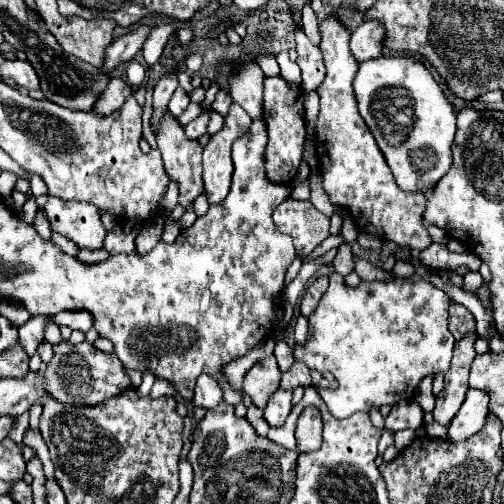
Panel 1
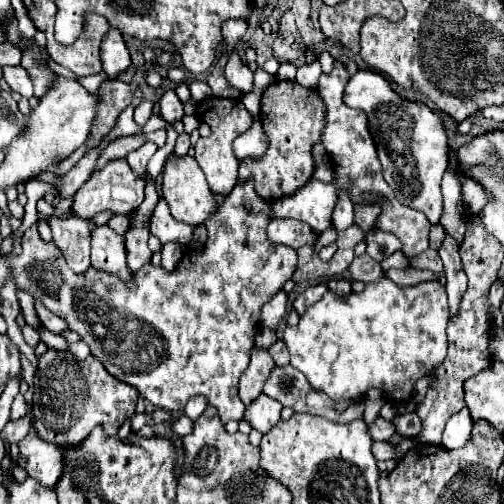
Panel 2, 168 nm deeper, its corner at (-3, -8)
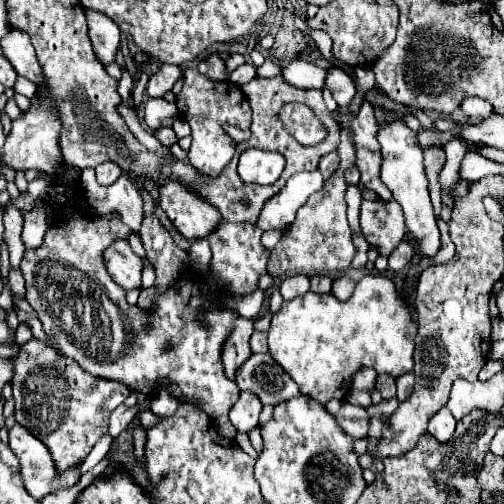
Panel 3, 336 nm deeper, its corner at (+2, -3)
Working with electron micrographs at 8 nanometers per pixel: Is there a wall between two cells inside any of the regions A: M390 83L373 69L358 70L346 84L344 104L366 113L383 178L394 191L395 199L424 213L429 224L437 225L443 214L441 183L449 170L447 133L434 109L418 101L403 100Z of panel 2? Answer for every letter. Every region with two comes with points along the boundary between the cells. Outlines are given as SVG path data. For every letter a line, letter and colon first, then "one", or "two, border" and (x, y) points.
A: one

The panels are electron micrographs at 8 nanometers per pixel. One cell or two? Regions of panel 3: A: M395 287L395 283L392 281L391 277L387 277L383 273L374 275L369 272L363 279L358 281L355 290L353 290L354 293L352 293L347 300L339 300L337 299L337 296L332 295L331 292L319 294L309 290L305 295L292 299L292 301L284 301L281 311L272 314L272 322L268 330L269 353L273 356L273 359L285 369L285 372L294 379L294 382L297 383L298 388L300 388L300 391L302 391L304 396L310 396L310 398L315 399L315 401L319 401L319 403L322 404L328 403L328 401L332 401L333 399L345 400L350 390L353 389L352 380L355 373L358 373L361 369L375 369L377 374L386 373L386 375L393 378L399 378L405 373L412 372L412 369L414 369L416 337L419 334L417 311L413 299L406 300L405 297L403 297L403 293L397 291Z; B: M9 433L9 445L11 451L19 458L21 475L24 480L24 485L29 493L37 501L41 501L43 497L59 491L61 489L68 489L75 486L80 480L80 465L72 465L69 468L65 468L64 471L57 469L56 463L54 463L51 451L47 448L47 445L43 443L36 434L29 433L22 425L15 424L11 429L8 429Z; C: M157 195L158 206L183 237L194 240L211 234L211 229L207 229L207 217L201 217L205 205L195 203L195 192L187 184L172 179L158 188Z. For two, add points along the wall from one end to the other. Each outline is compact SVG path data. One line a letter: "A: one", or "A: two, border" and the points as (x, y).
A: one
B: one
C: one

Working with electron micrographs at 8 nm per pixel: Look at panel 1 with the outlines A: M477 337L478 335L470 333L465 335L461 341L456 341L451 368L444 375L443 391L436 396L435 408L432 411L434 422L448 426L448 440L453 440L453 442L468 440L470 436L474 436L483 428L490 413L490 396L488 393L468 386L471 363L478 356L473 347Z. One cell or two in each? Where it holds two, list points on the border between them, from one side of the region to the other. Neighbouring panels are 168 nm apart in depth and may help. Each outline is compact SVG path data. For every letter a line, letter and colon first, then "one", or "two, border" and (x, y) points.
A: two, border (470, 388), (466, 392), (460, 408), (448, 425)

